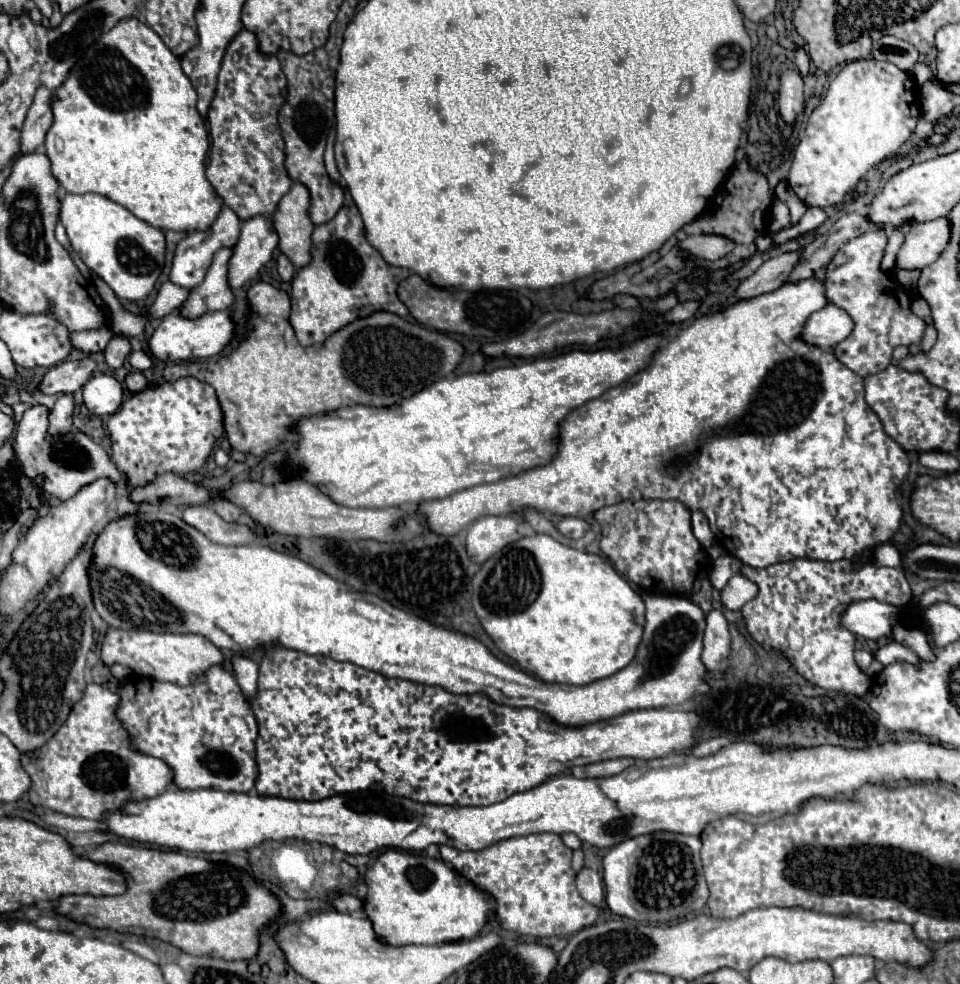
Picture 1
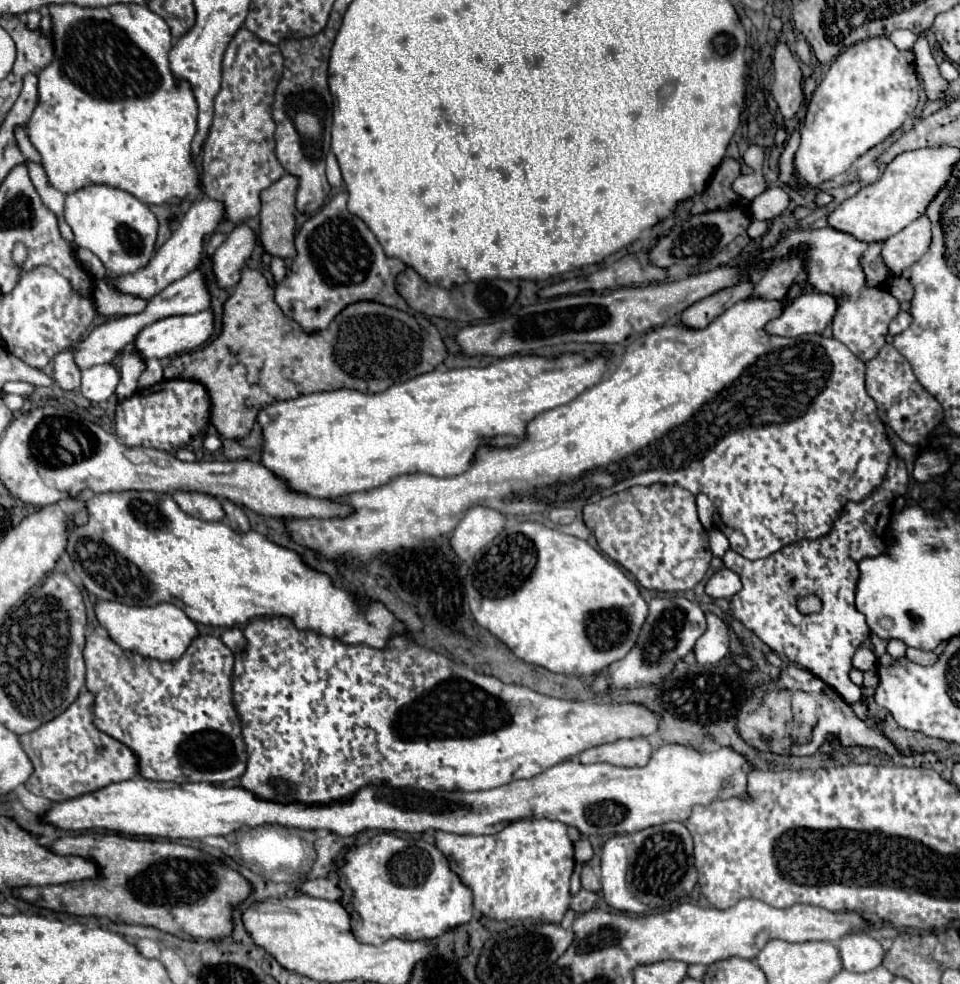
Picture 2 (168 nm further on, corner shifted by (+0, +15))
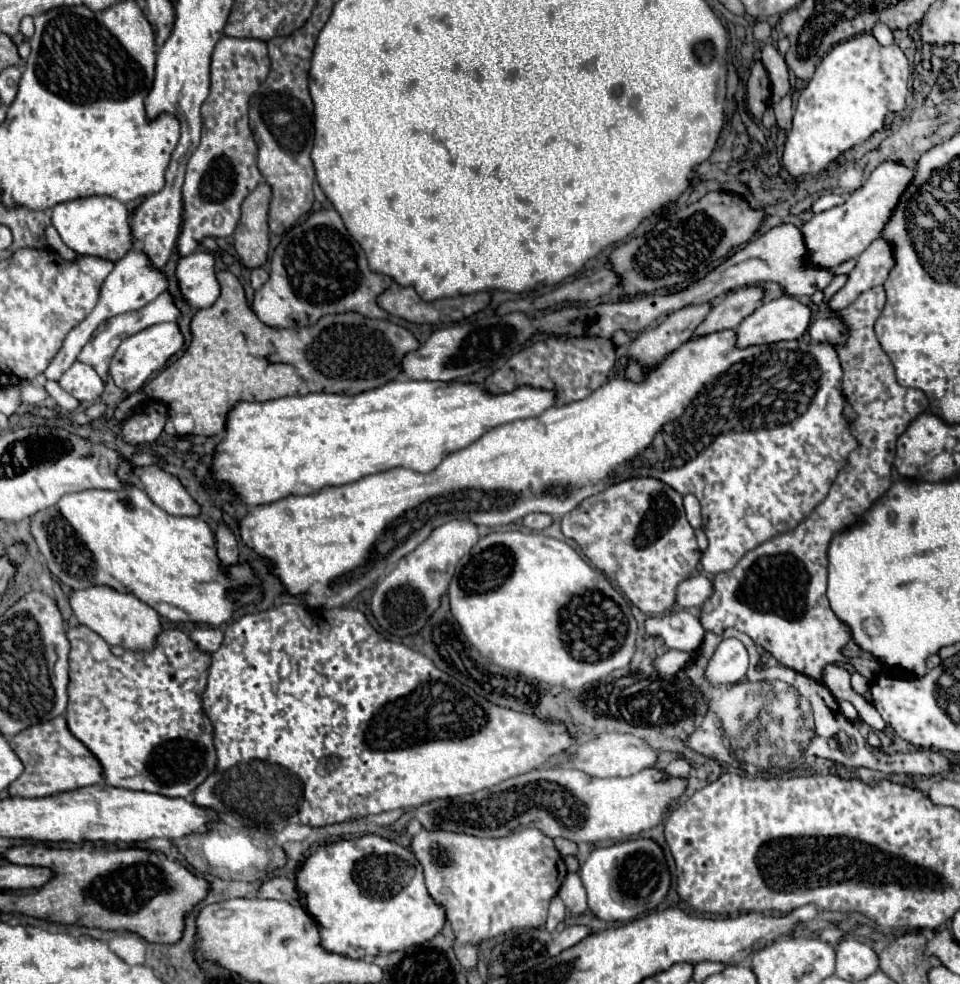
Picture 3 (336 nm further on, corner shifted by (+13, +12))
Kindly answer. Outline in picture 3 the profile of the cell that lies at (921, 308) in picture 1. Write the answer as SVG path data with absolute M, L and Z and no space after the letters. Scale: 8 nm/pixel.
M874 286L840 310L840 318L850 328L850 338L844 346L834 346L844 370L844 396L858 414L856 424L850 424L850 428L860 448L850 454L846 468L838 474L826 500L818 504L814 512L796 526L796 530L760 544L750 550L734 570L714 576L714 594L704 602L700 616L704 630L722 634L726 628L736 628L748 634L754 644L768 650L782 666L816 682L824 682L824 668L840 662L844 658L842 648L852 640L850 628L832 612L824 598L828 580L828 546L836 534L846 530L846 524L862 522L872 504L890 490L896 440L918 414L928 410L928 400L922 390L902 388L898 384L894 366L876 340L874 324L884 302L884 288Z

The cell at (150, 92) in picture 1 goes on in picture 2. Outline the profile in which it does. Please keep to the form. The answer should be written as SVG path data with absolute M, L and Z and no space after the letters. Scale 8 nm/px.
M119 3L101 9L87 9L79 5L49 5L49 13L51 13L51 39L53 39L55 57L39 73L39 103L25 125L29 141L41 155L41 165L47 173L49 185L61 193L73 193L87 185L109 185L135 195L139 201L147 205L161 205L171 199L189 199L189 201L197 199L201 195L201 187L195 163L191 159L191 139L197 131L197 103L189 85L179 85L179 87L175 85L175 77L169 69L171 33L167 23L147 5L135 5L135 3Z

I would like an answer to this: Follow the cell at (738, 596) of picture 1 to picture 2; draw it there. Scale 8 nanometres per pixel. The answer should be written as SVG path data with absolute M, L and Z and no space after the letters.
M721 567L719 571L715 571L713 577L709 577L709 581L705 583L705 593L713 599L733 597L739 589L741 589L739 575L727 567Z

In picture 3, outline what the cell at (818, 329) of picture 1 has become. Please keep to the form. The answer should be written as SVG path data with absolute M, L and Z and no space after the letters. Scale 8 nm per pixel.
M784 294L776 300L770 300L770 302L762 304L754 314L750 314L736 328L736 334L738 334L736 344L740 348L746 348L746 346L752 346L752 344L772 344L772 342L780 342L780 340L796 340L808 330L810 320L812 320L810 306L802 304L798 298L792 298L792 296Z

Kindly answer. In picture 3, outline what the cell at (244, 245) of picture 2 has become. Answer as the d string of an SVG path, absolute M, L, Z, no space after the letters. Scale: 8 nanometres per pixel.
M196 250L178 262L176 278L182 296L194 308L208 308L220 296L220 284L214 272L216 256L208 250Z

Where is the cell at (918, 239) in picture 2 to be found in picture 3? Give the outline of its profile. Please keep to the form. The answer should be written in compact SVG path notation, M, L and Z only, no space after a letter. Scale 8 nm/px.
M886 238L874 240L860 256L856 268L850 272L850 280L842 290L838 290L828 306L834 312L840 312L848 304L852 304L860 292L880 286L886 282L890 270L894 268L894 244L888 242Z

